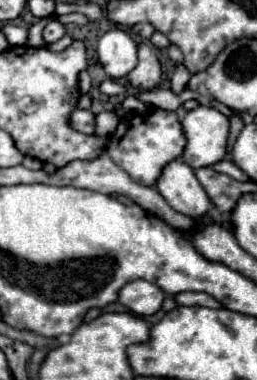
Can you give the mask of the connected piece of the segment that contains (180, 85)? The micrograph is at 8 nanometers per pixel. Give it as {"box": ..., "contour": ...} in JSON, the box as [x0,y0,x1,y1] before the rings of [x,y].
{"box":[171,65,191,93],"contour":[[[175,65],[175,71],[173,71],[173,77],[171,77],[171,89],[175,93],[181,93],[187,85],[187,79],[191,77],[191,73],[187,71],[185,65]]]}

